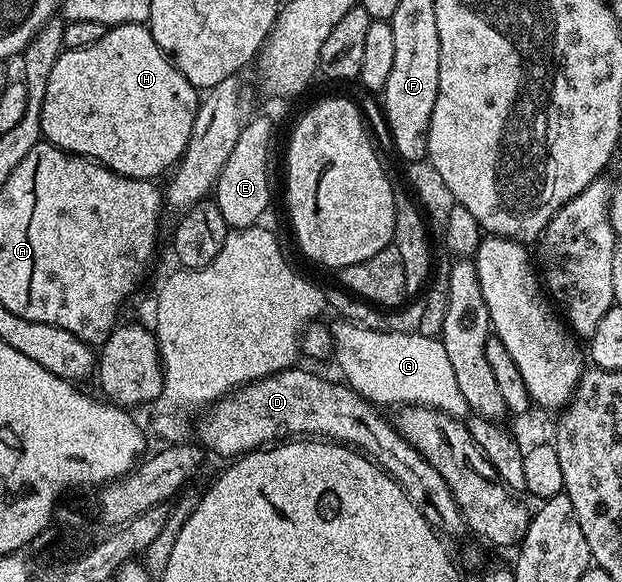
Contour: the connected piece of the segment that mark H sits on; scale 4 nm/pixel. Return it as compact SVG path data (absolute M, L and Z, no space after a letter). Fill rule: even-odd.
M115 25L107 28L96 43L88 47L76 47L75 49L63 48L56 63L53 64L52 73L48 78L48 87L44 96L42 115L42 136L51 145L60 147L66 153L75 153L81 157L89 157L92 161L99 161L104 167L111 169L113 173L119 173L125 177L144 177L158 179L162 172L173 170L182 157L182 152L188 147L188 139L192 135L192 123L196 123L198 106L200 104L199 90L194 88L188 79L174 66L173 60L166 56L166 52L152 39L149 28L141 25Z

